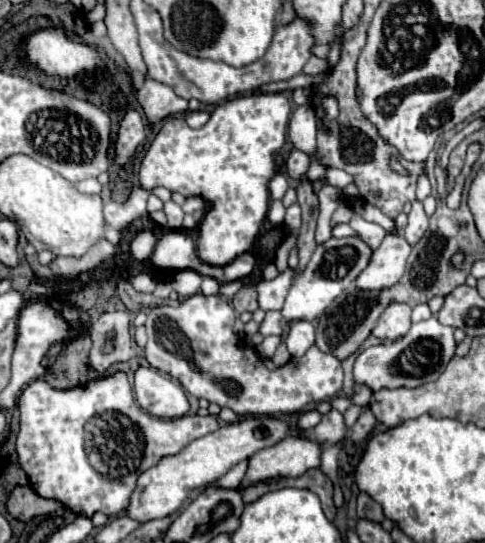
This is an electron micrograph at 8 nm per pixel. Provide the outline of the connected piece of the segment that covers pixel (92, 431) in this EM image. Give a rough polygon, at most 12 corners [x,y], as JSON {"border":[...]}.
{"border":[[124,372],[18,398],[34,490],[118,516],[160,458],[220,428],[160,420]]}

